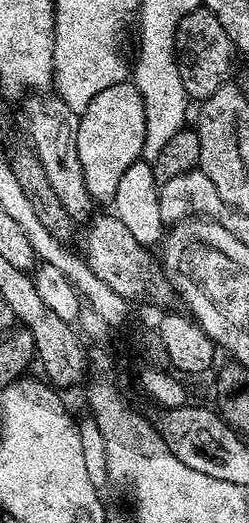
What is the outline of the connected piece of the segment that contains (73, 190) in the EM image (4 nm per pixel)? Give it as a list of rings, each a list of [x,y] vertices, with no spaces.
[[[47,97],[28,98],[28,103],[23,107],[24,113],[27,114],[27,135],[31,138],[30,150],[34,151],[41,161],[41,169],[45,169],[49,185],[53,185],[53,193],[57,193],[61,205],[65,205],[65,213],[69,213],[69,217],[76,221],[90,220],[93,215],[93,198],[85,185],[85,173],[82,172],[77,149],[80,112],[69,109],[69,105],[65,105],[61,98],[43,98]]]

